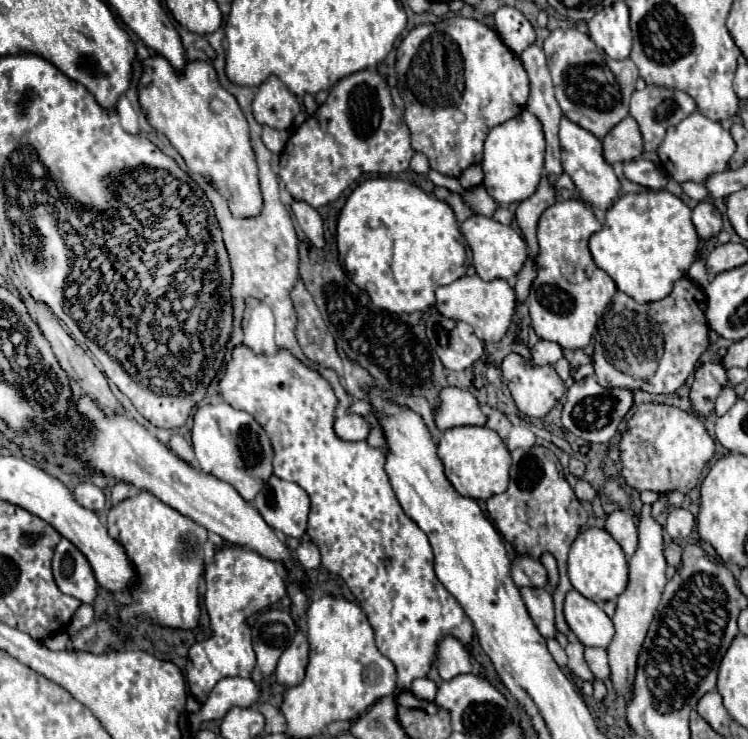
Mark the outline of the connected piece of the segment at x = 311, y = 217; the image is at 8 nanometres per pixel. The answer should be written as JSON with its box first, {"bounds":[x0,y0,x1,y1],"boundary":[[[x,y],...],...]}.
{"bounds":[291,201,325,247],"boundary":[[[293,201],[291,209],[293,209],[293,213],[297,217],[297,223],[301,225],[303,233],[309,237],[309,241],[315,247],[323,247],[325,245],[325,239],[323,239],[323,221],[321,221],[321,215],[317,213],[317,209],[311,207],[305,201]]]}

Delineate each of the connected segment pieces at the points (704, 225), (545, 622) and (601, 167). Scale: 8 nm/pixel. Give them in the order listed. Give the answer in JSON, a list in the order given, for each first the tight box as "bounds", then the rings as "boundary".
[{"bounds":[693,203,721,239],"boundary":[[[699,203],[693,209],[693,225],[701,239],[711,239],[721,231],[721,213],[713,203]]]},{"bounds":[521,587,555,637],"boundary":[[[521,587],[521,597],[539,633],[543,637],[555,637],[555,611],[551,593],[537,587]]]},{"bounds":[559,117,619,209],"boundary":[[[567,117],[561,119],[559,127],[559,139],[561,139],[561,165],[563,171],[573,179],[577,189],[581,191],[583,199],[593,203],[595,207],[609,209],[611,203],[619,197],[619,179],[613,173],[613,167],[605,163],[601,153],[601,141],[593,137],[587,129],[581,129],[577,123],[569,121]]]}]

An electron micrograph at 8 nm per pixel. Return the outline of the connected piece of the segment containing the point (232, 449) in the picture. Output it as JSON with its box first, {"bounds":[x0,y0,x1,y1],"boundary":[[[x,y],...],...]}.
{"bounds":[191,403,273,503],"boundary":[[[227,403],[201,405],[195,413],[191,437],[201,471],[227,481],[247,503],[253,503],[253,497],[257,497],[261,485],[265,485],[265,481],[273,475],[273,447],[265,429],[261,429],[255,417],[233,409]]]}

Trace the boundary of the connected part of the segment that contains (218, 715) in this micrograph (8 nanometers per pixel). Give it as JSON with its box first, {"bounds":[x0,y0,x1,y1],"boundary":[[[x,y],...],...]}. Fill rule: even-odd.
{"bounds":[201,677,259,719],"boundary":[[[243,677],[221,679],[201,705],[201,719],[223,719],[231,707],[251,707],[259,699],[259,685]]]}

